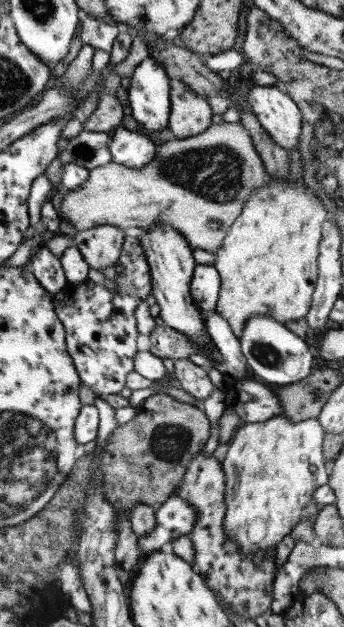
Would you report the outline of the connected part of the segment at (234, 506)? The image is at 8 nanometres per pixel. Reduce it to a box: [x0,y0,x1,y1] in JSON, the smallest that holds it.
[222,415,328,556]

